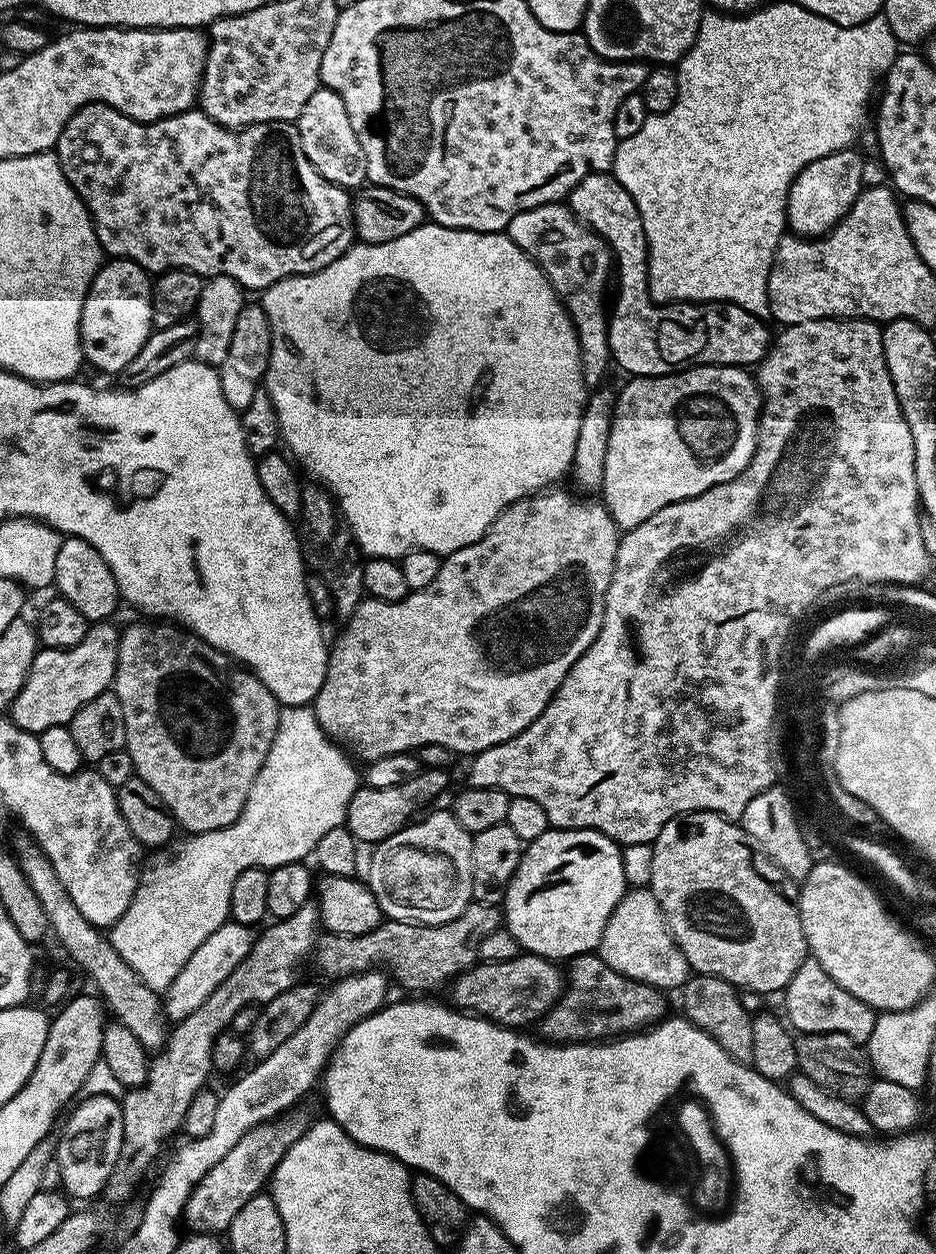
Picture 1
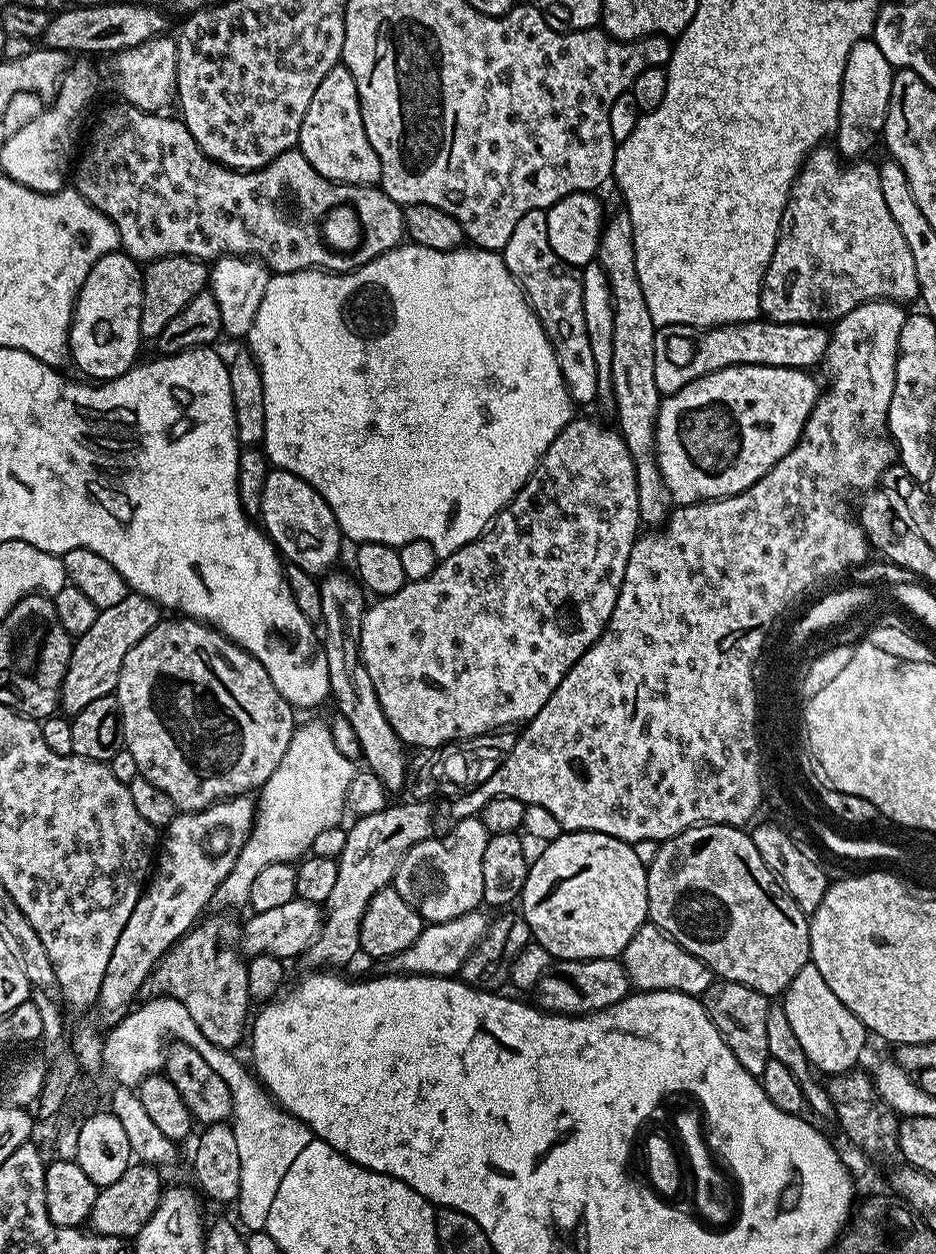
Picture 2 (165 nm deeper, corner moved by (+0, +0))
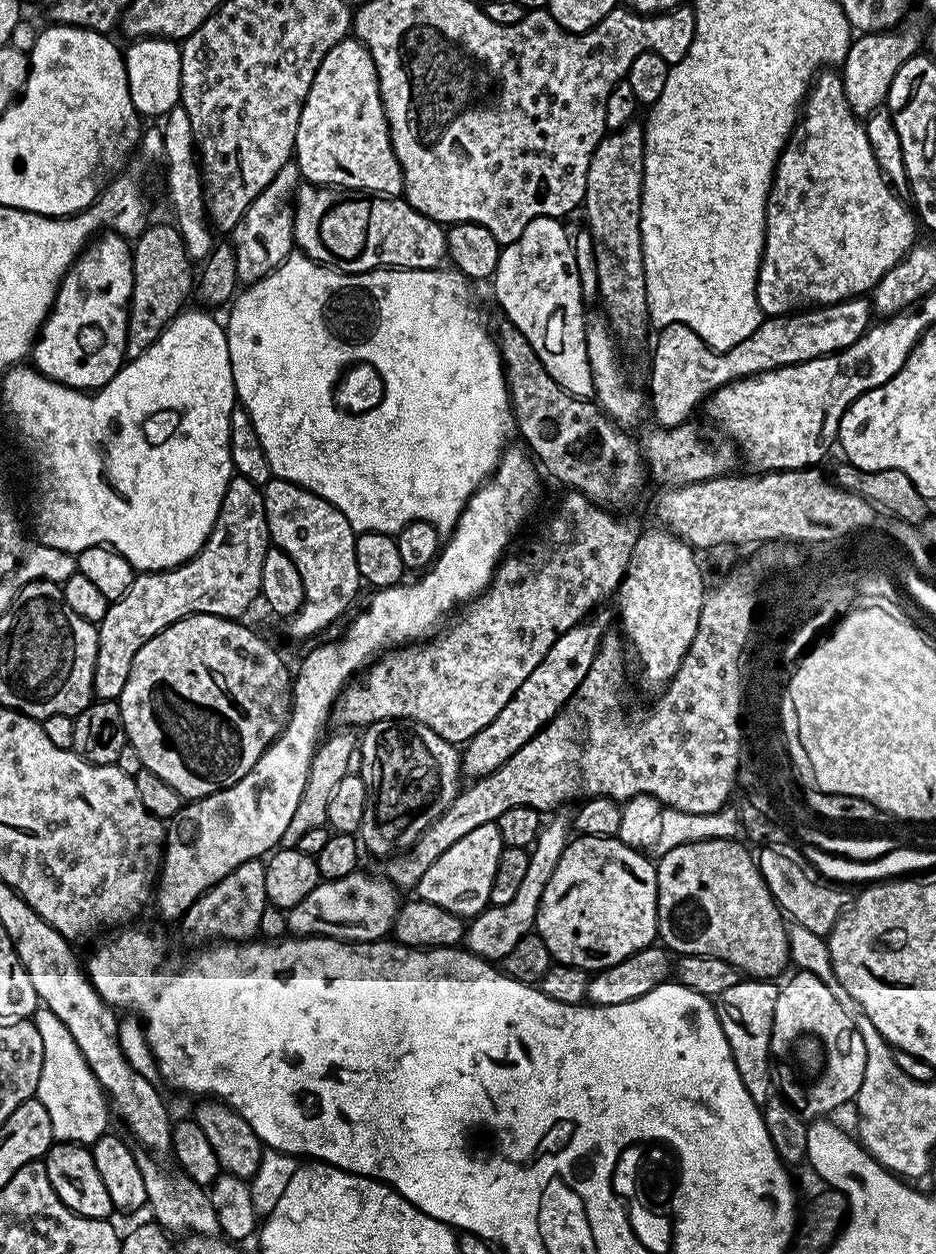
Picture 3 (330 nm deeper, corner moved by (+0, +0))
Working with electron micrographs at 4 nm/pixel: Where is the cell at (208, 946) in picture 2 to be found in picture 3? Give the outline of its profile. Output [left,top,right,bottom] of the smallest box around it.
[182,859,269,942]

